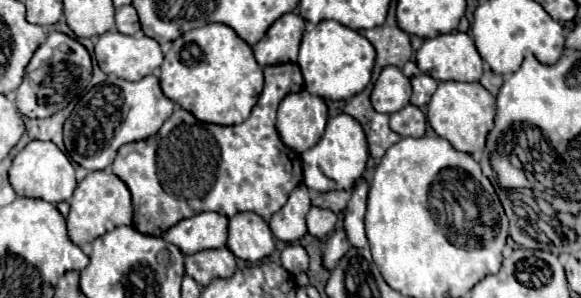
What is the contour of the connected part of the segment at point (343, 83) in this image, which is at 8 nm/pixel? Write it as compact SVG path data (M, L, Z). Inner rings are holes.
M320 21L314 29L304 33L298 65L302 69L308 93L330 101L342 101L354 97L370 83L374 59L376 49L358 31L344 27L338 21Z

